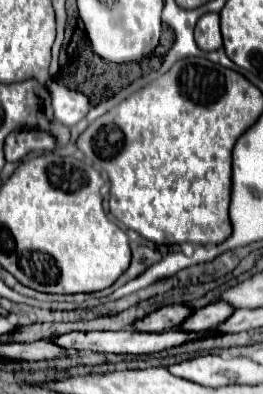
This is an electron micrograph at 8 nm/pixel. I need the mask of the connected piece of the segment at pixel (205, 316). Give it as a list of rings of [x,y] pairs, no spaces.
[[[218,300],[214,304],[208,304],[204,308],[198,308],[192,314],[192,318],[186,320],[180,328],[182,330],[194,330],[194,332],[208,330],[208,328],[214,328],[216,324],[222,324],[222,320],[228,320],[232,314],[234,314],[234,310],[230,308],[230,304]]]

